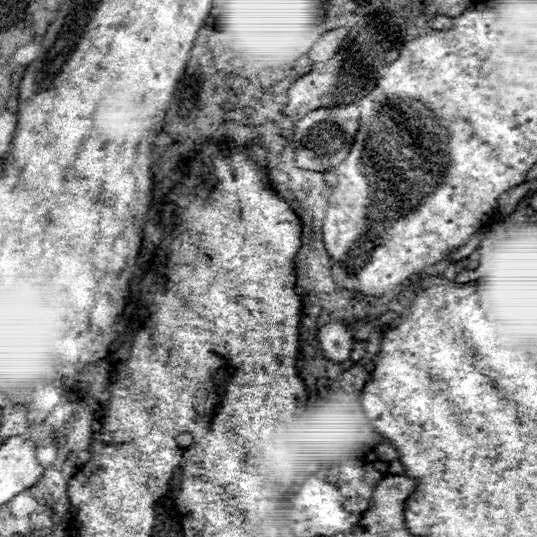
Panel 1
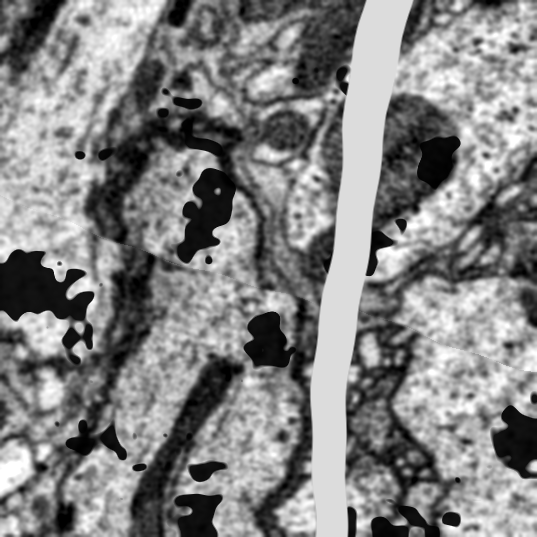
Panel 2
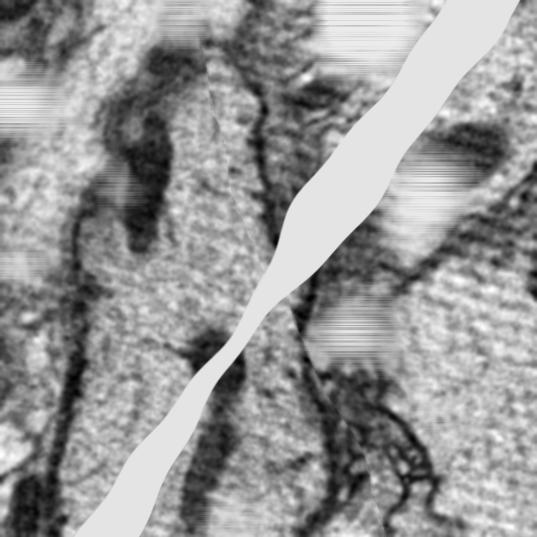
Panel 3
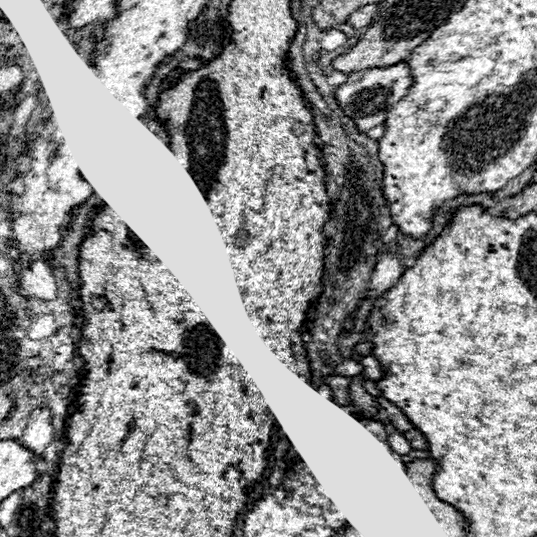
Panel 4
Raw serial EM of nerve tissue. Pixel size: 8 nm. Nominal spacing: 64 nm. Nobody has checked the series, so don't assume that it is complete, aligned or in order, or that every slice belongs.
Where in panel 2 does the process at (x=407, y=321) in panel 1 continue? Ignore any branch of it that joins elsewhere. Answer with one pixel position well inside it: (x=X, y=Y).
(x=505, y=389)

